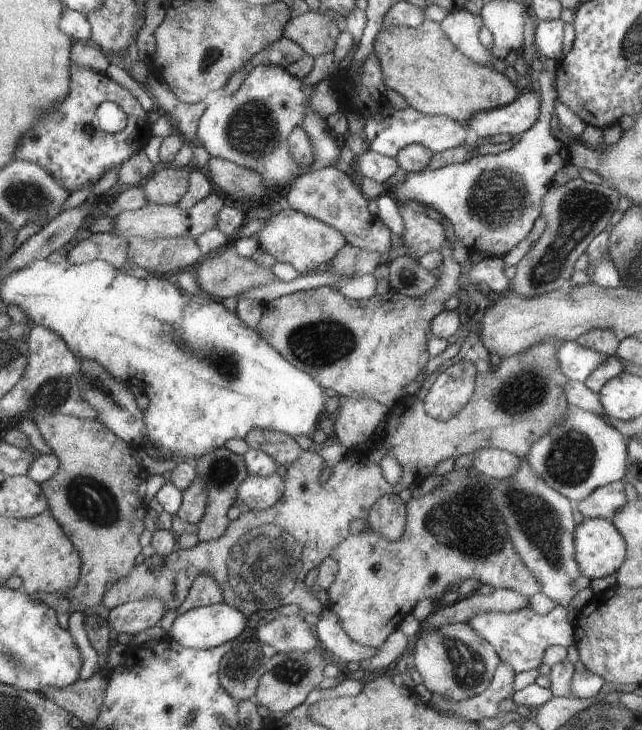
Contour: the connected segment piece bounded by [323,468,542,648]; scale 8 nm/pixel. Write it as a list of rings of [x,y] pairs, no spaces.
[[[461,468],[453,472],[448,472],[442,478],[442,482],[438,486],[434,486],[434,490],[424,496],[414,498],[408,502],[406,505],[406,526],[404,527],[404,532],[400,536],[400,540],[396,542],[390,542],[388,538],[384,538],[382,534],[374,532],[374,530],[368,526],[364,528],[362,532],[356,532],[356,534],[350,534],[348,538],[344,538],[340,544],[334,546],[334,551],[332,554],[332,559],[338,565],[338,571],[336,572],[336,578],[330,587],[323,591],[325,595],[325,603],[340,620],[341,628],[346,632],[346,635],[354,642],[362,646],[370,646],[372,648],[379,648],[386,642],[386,638],[396,630],[396,626],[404,620],[412,612],[412,608],[416,606],[418,600],[423,600],[424,598],[431,598],[432,602],[434,599],[442,600],[446,597],[446,590],[455,583],[460,584],[468,581],[469,579],[478,580],[480,585],[486,585],[494,587],[494,589],[509,589],[515,592],[520,592],[526,598],[532,598],[538,592],[541,592],[542,586],[540,580],[537,576],[533,574],[532,571],[522,562],[520,556],[518,556],[517,550],[514,550],[514,545],[512,540],[510,540],[510,534],[508,528],[506,528],[506,523],[502,520],[502,514],[498,512],[498,508],[492,504],[490,496],[484,494],[482,490],[482,480],[478,482],[478,478],[474,478],[474,474],[470,474],[470,469]]]

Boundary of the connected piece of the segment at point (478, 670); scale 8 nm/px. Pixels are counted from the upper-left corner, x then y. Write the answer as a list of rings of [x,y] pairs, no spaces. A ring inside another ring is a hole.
[[[469,623],[444,624],[438,630],[422,632],[410,663],[422,675],[424,686],[432,694],[448,700],[466,700],[489,689],[501,658],[493,644],[482,638]]]

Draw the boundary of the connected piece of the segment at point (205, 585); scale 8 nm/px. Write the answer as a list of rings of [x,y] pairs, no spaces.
[[[198,574],[194,578],[193,586],[190,586],[189,595],[185,602],[178,608],[178,614],[184,614],[202,606],[223,603],[224,592],[210,574]]]

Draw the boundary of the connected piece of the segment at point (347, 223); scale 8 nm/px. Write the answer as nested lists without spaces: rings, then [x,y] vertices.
[[[335,167],[318,168],[301,175],[285,189],[284,199],[288,207],[302,212],[319,222],[328,224],[345,235],[348,245],[378,254],[390,252],[391,231],[373,217],[368,210],[367,198],[362,194],[355,177]]]

